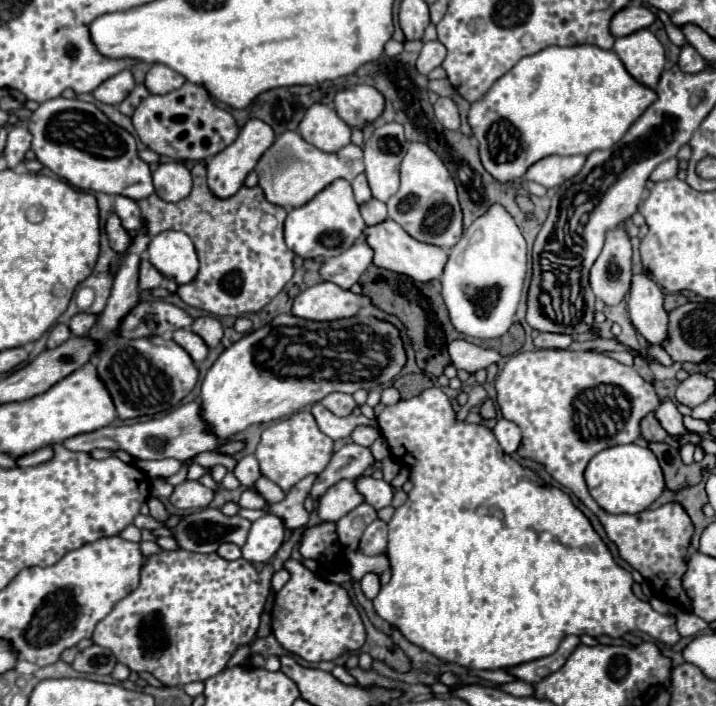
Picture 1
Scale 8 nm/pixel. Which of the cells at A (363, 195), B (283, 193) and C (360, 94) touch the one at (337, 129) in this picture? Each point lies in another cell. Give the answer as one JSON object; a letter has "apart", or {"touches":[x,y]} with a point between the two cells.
{"A":"apart","B":{"touches":[317,147]},"C":{"touches":[339,116]}}

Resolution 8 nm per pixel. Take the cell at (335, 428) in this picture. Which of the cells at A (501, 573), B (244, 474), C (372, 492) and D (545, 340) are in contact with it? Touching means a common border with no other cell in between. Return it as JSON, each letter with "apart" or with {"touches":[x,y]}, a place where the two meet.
{"A":{"touches":[378,422]},"B":"apart","C":"apart","D":"apart"}

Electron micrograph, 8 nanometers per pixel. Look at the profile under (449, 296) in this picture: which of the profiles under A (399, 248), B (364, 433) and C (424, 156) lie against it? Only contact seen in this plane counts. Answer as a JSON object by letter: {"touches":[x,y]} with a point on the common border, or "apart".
{"A":{"touches":[445,264]},"B":"apart","C":{"touches":[458,241]}}

